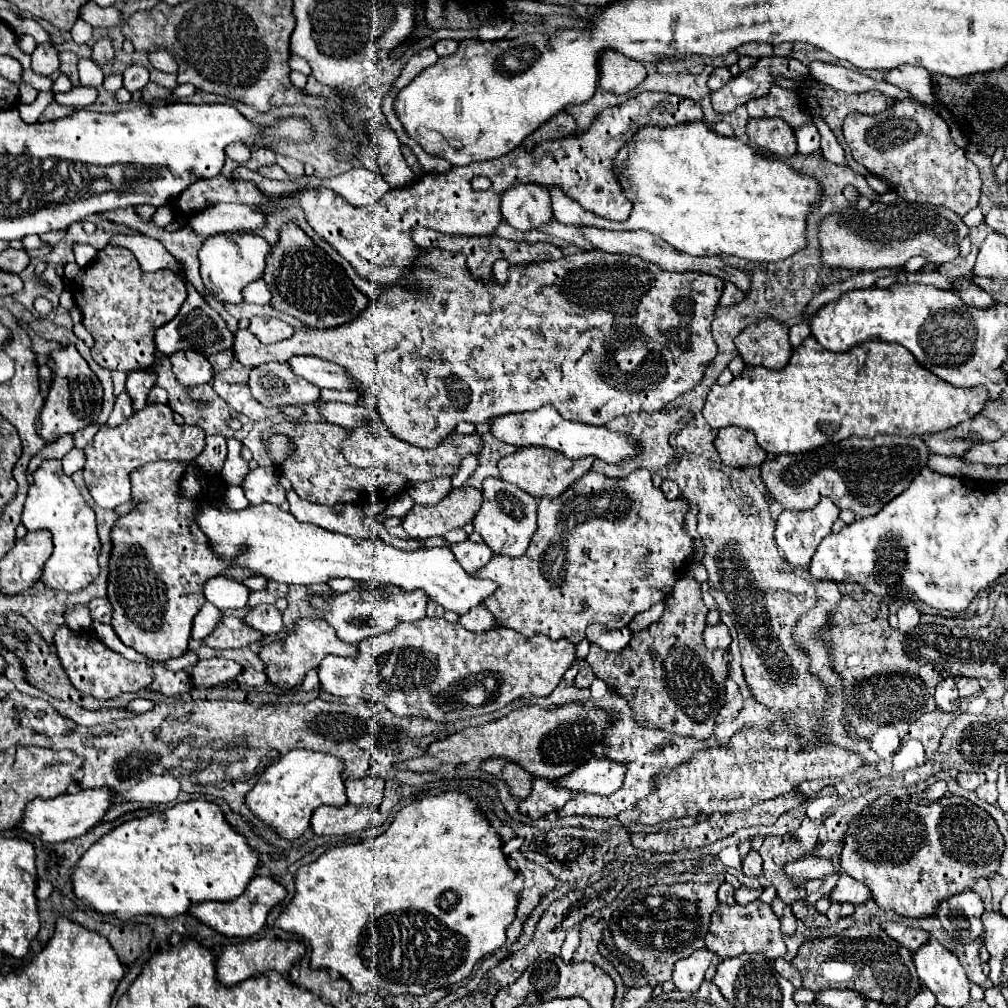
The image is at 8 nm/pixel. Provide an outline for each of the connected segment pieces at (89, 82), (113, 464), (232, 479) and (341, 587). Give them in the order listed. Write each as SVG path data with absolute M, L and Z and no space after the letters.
M79 59L77 71L79 71L81 87L99 87L103 83L101 67L95 65L91 59Z
M147 405L141 411L135 411L127 423L121 423L119 427L103 425L93 441L85 447L87 463L83 467L83 479L85 485L95 499L97 505L103 509L115 509L117 505L123 505L131 499L131 483L129 473L145 465L149 461L193 461L205 445L205 431L191 425L177 425L173 421L173 411L169 405Z
M227 439L227 447L229 447L229 455L227 455L227 461L225 461L225 465L223 465L223 471L221 471L221 475L225 477L225 481L229 483L229 485L241 485L241 481L243 481L243 477L247 475L247 471L249 471L249 467L247 467L247 463L241 459L241 455L239 455L239 451L241 451L241 441L237 441L237 439Z
M329 579L329 587L337 593L351 591L355 585L357 585L357 581L353 581L353 579Z

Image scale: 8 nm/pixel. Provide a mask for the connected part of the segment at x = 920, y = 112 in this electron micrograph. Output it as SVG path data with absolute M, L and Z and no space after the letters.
M899 101L879 115L851 113L843 123L843 137L853 153L853 159L861 163L871 175L885 179L901 199L945 205L957 215L965 215L967 211L977 207L977 201L981 197L981 175L977 167L965 157L965 151L955 145L947 123L935 111L923 109L913 101Z

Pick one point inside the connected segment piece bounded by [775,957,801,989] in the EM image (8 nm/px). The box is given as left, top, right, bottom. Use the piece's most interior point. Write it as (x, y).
(783, 968)

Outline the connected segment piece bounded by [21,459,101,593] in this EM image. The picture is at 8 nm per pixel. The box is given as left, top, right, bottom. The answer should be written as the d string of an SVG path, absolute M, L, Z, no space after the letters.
M45 459L41 467L33 473L33 483L25 499L21 523L29 531L49 529L53 533L55 551L45 565L41 581L47 587L71 593L71 591L79 591L87 587L99 575L97 555L101 545L99 545L99 537L95 529L95 513L85 505L71 477L63 473L59 463L61 463L59 459Z

